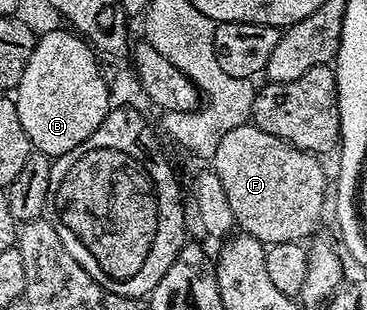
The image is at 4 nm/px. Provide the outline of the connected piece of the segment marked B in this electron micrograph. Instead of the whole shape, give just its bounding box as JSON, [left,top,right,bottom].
[16,29,112,159]

